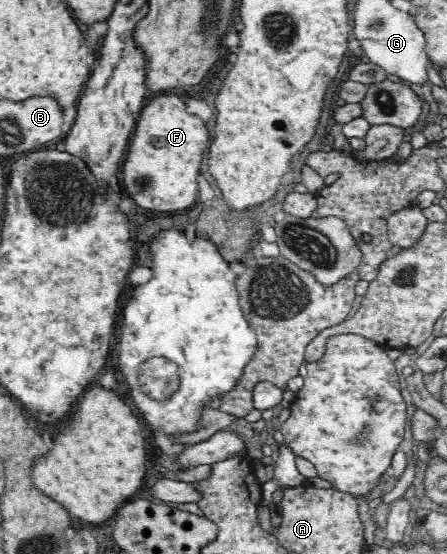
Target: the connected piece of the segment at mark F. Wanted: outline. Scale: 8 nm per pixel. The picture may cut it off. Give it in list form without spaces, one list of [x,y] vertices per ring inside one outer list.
[[[168,92],[149,94],[141,109],[141,116],[138,116],[121,164],[123,178],[119,180],[119,184],[123,192],[127,192],[129,198],[133,198],[133,202],[141,208],[151,210],[187,208],[198,196],[195,176],[200,172],[199,164],[204,160],[203,154],[208,150],[207,144],[209,144],[209,131],[205,127],[205,121],[194,114],[189,114],[179,96]]]

